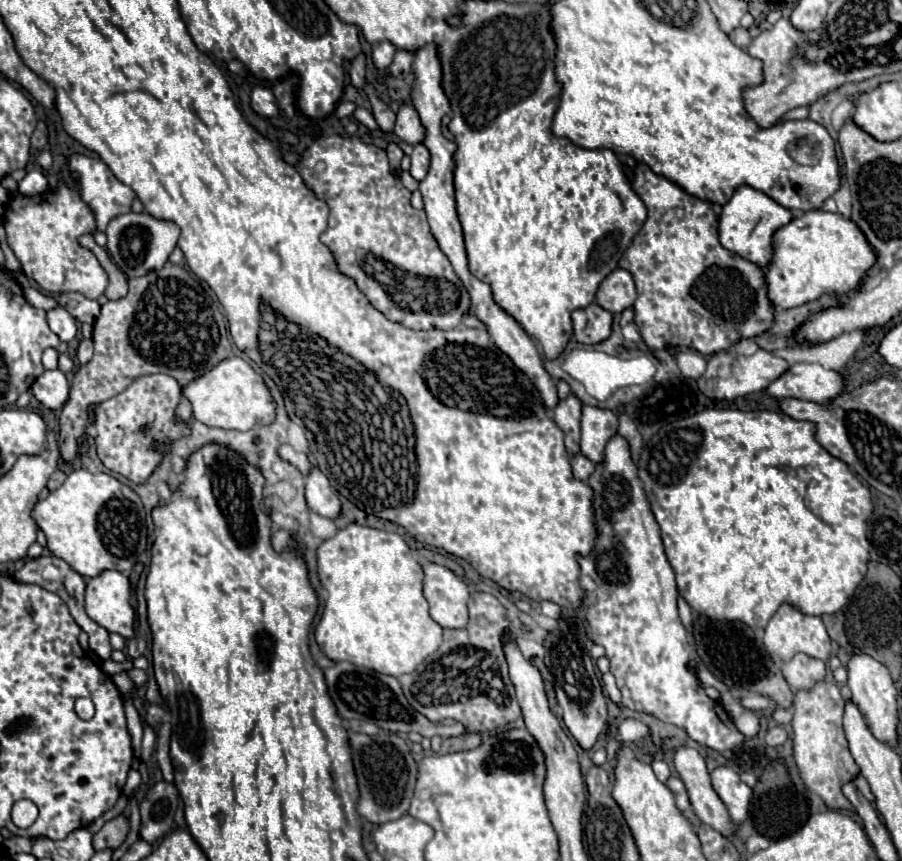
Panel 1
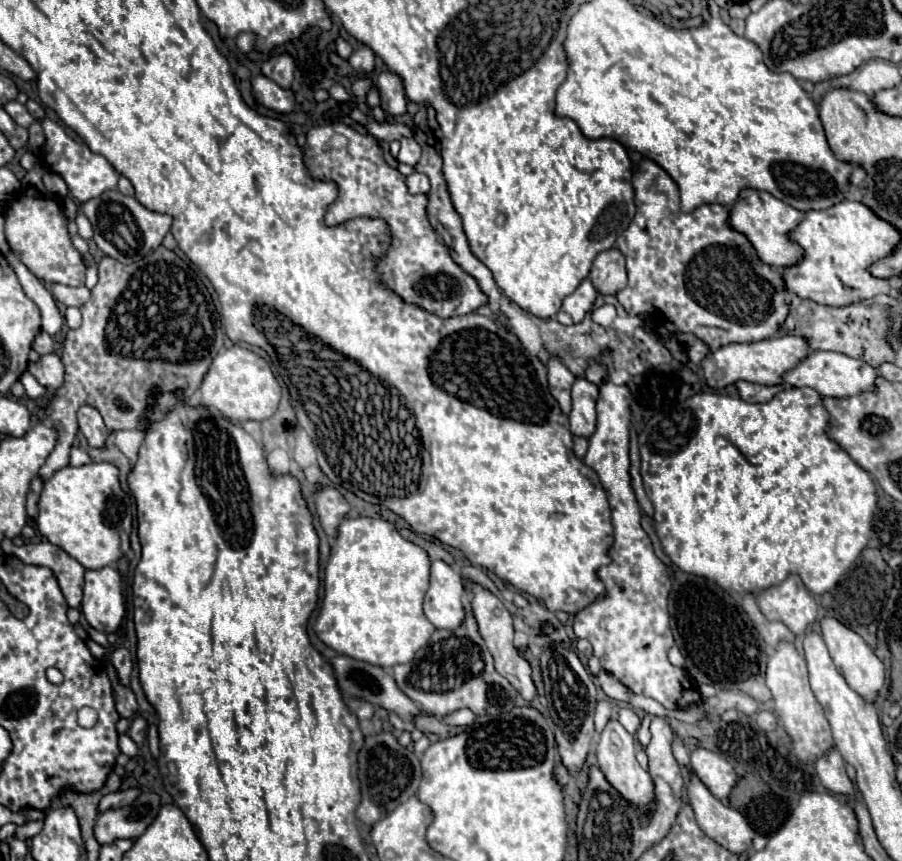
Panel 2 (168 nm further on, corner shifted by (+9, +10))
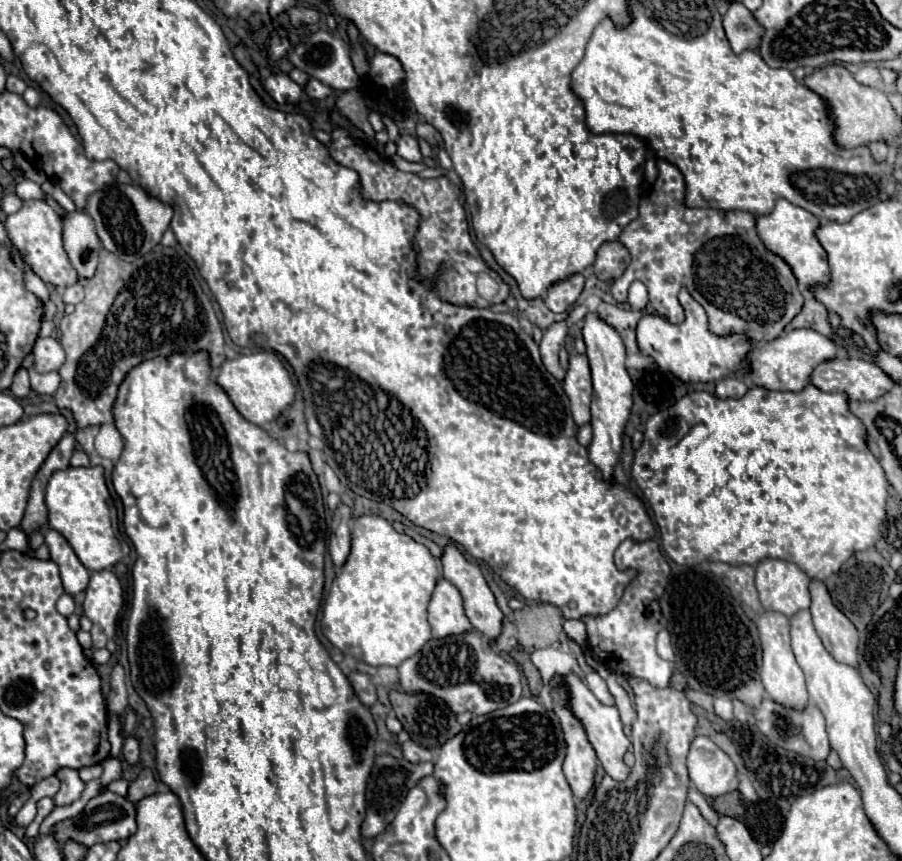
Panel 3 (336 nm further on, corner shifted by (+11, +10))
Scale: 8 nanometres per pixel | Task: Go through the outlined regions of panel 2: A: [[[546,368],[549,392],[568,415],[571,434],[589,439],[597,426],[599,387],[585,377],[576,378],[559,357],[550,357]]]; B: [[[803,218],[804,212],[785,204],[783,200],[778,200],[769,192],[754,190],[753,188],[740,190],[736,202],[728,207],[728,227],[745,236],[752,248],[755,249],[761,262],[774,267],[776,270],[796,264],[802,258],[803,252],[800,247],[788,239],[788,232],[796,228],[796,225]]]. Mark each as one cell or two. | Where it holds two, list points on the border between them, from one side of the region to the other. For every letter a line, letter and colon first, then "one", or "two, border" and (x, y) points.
A: two, border (576, 378), (572, 383), (571, 408), (567, 414)
B: one

